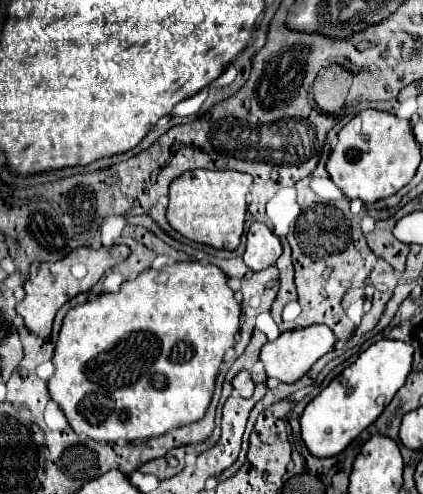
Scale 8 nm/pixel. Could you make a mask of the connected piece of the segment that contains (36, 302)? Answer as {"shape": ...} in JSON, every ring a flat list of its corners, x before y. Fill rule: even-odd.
{"shape":[[110,246,110,248,100,248,100,250,92,250,92,248,76,248,72,250,66,258,46,264,46,262,32,262,30,266,30,274,28,280,24,284,26,296,24,300,16,306,16,312,24,318,24,326,40,336,46,338,50,336,52,330,52,320,56,316,56,312,60,310,60,306,64,306,70,298,74,298,80,292,90,290,100,276,110,270,114,264,122,262,124,258,128,258,128,248,126,246]]}

